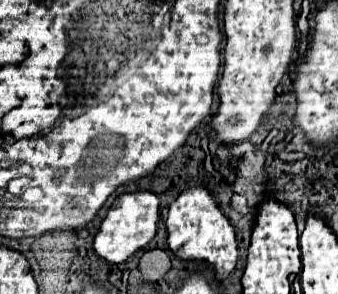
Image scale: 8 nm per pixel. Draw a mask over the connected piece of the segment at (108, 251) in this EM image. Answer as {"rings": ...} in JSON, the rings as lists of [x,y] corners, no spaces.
{"rings":[[[136,190],[136,192],[120,194],[110,206],[106,218],[102,220],[100,232],[94,238],[96,254],[108,260],[110,264],[126,262],[136,250],[144,248],[154,238],[156,224],[158,224],[158,212],[160,212],[160,200],[158,200],[158,194],[154,192]]]}

